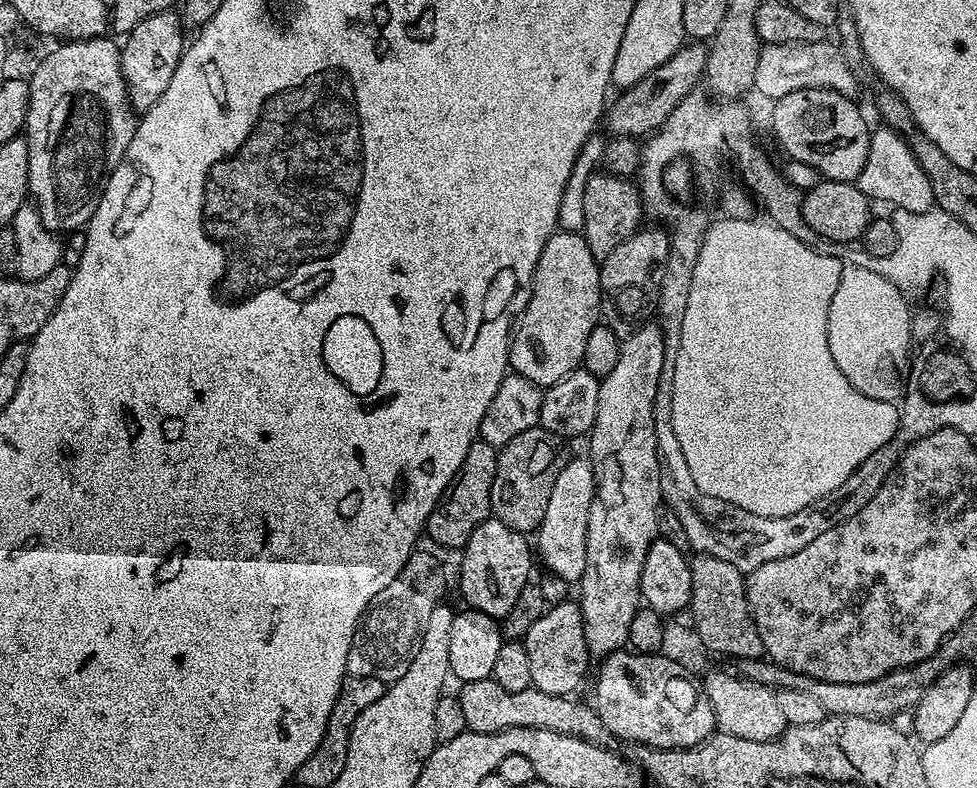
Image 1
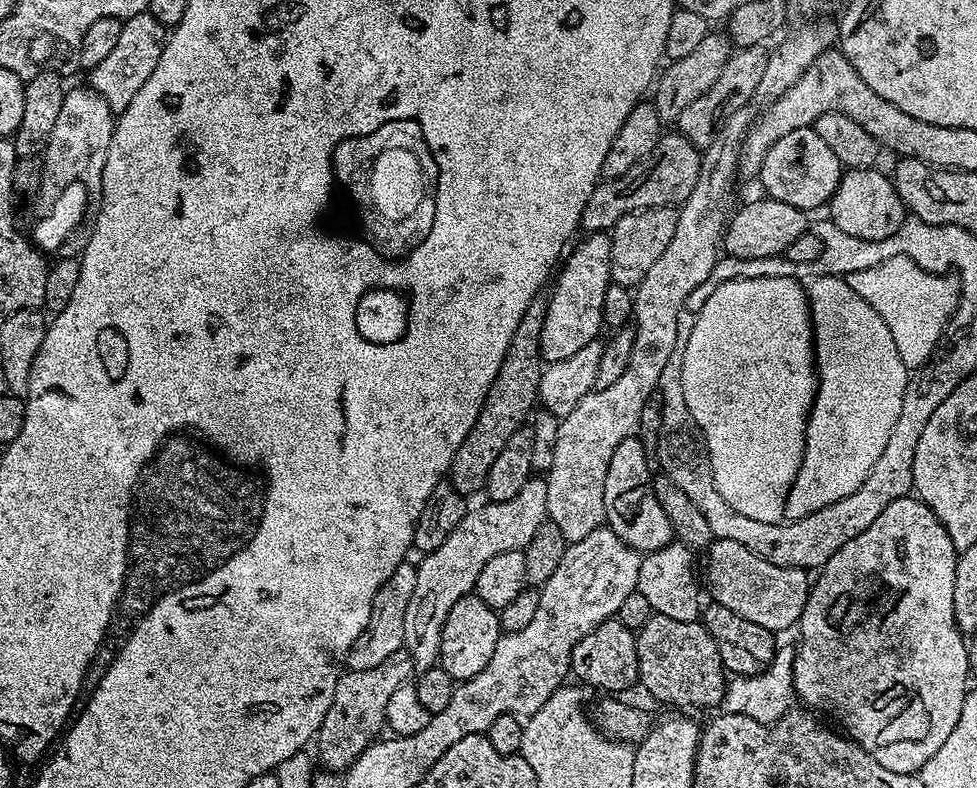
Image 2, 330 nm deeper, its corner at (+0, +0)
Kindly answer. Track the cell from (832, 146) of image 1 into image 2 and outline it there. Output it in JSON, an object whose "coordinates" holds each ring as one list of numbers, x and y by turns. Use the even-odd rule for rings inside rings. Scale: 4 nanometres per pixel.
{"coordinates":[[815,127,790,130,786,138,778,138,774,146,764,156,760,167,758,183,764,187,763,195,770,200,786,202,786,206,798,206,811,213,812,208,823,209,832,199,840,184,842,165,834,155,834,150,818,138]]}

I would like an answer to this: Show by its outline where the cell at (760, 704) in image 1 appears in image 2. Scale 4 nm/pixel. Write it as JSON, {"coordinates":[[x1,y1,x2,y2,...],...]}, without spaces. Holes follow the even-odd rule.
{"coordinates":[[655,613,636,633,639,687,656,700,673,704,676,710,712,708,724,699,726,669,718,654,714,638,699,619,680,622]]}

